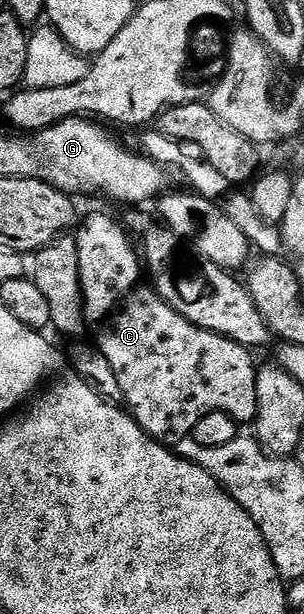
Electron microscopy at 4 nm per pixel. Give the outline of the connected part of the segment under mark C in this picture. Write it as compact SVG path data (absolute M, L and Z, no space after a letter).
M91 213L84 221L82 218L74 238L89 333L95 336L94 348L109 359L113 375L117 375L117 383L123 392L123 401L135 422L154 441L168 447L178 446L181 439L190 437L193 427L197 427L197 423L210 413L221 412L240 423L254 422L259 374L256 354L241 343L233 343L233 339L225 339L189 323L185 315L163 301L145 276L141 253L132 234L120 222L119 225L107 213Z

